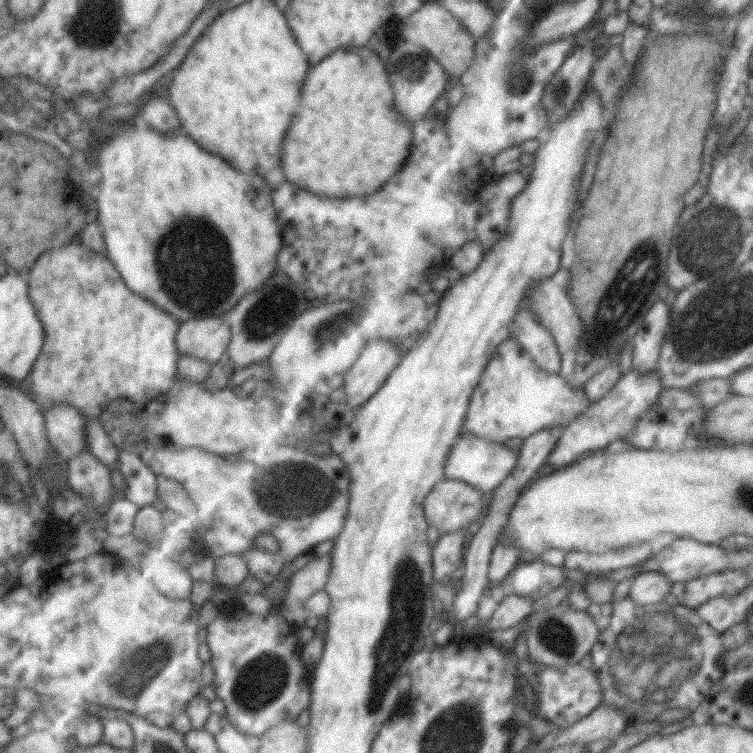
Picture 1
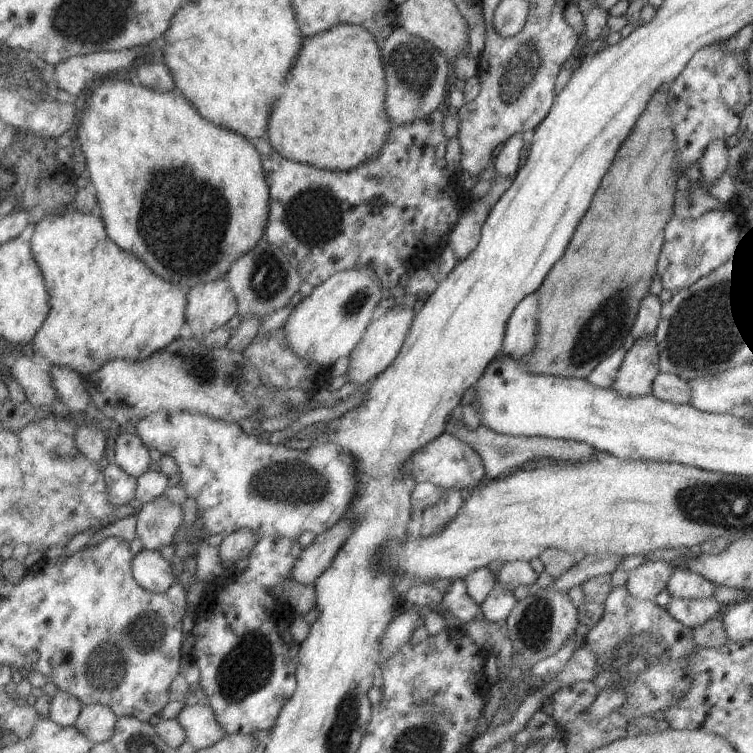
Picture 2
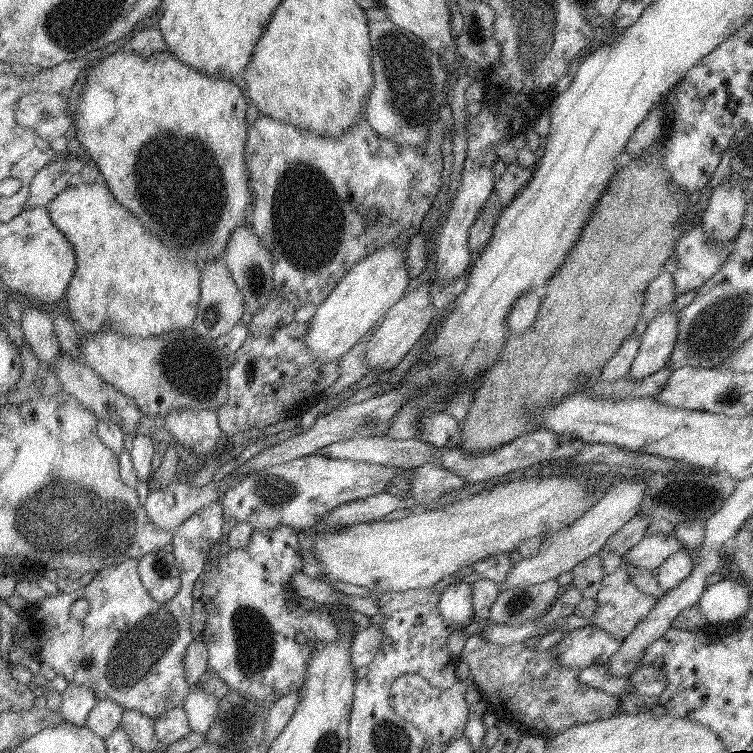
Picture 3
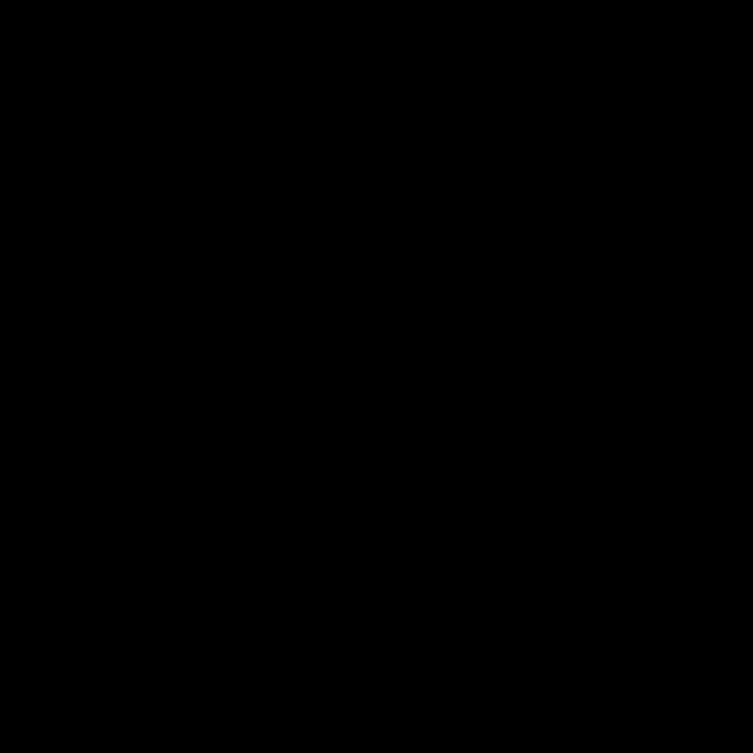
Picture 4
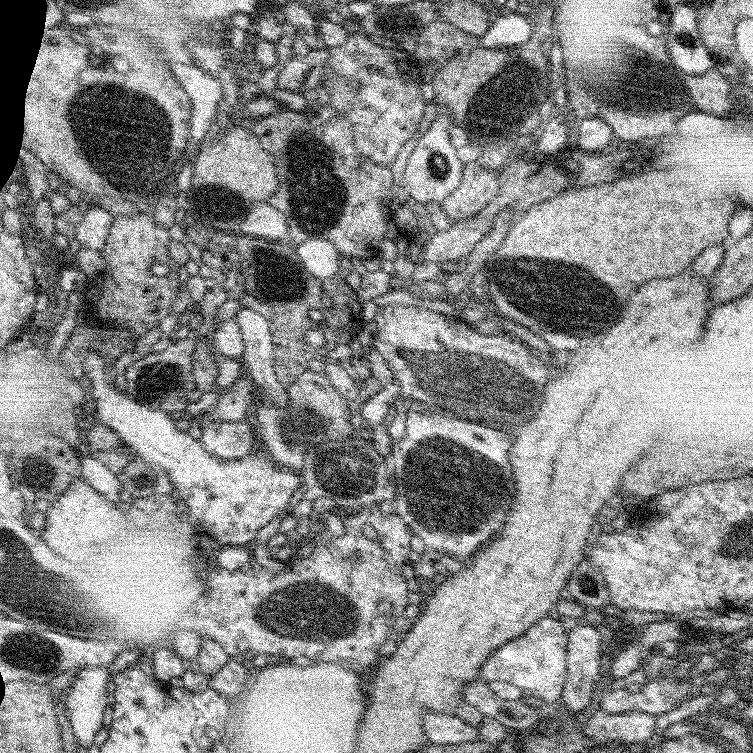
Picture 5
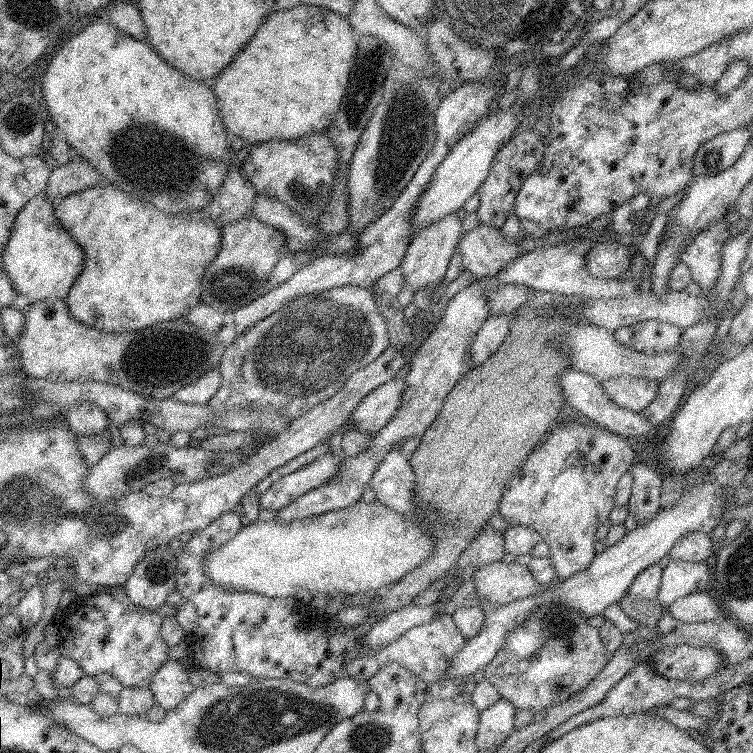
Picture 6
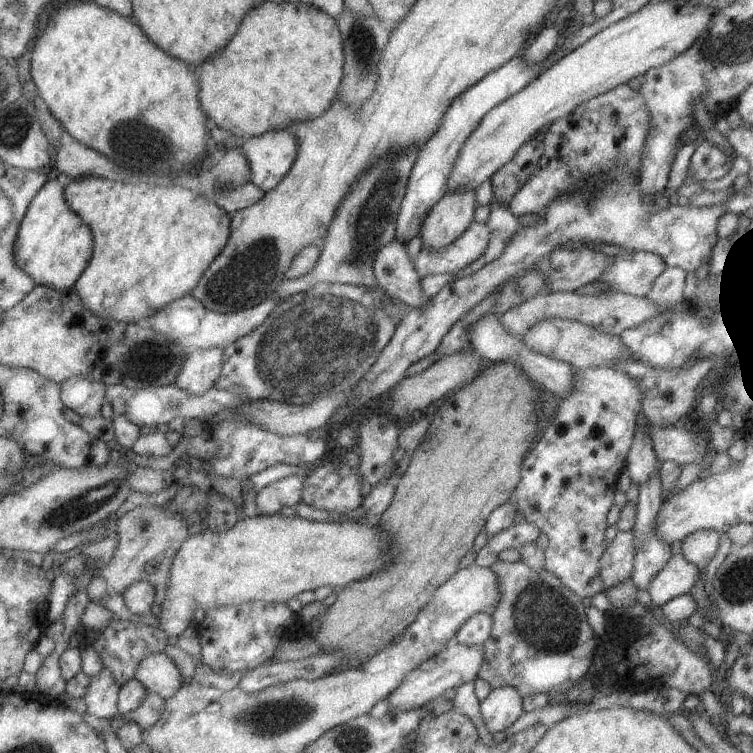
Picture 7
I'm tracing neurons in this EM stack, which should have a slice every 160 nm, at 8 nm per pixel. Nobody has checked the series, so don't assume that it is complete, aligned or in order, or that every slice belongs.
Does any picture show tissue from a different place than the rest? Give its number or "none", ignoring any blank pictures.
5

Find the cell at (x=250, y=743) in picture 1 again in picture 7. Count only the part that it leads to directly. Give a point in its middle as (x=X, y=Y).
(x=158, y=672)

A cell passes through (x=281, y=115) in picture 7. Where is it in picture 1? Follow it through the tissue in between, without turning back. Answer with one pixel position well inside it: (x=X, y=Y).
(x=347, y=140)

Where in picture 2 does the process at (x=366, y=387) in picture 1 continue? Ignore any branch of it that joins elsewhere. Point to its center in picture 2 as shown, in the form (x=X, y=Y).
(x=384, y=337)

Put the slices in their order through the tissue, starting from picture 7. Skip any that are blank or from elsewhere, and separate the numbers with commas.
7, 6, 3, 2, 1

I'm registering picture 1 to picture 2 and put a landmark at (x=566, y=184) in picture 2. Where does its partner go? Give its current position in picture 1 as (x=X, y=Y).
(x=571, y=181)

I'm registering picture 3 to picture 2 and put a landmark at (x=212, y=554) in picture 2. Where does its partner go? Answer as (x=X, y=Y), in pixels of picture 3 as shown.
(x=210, y=555)

